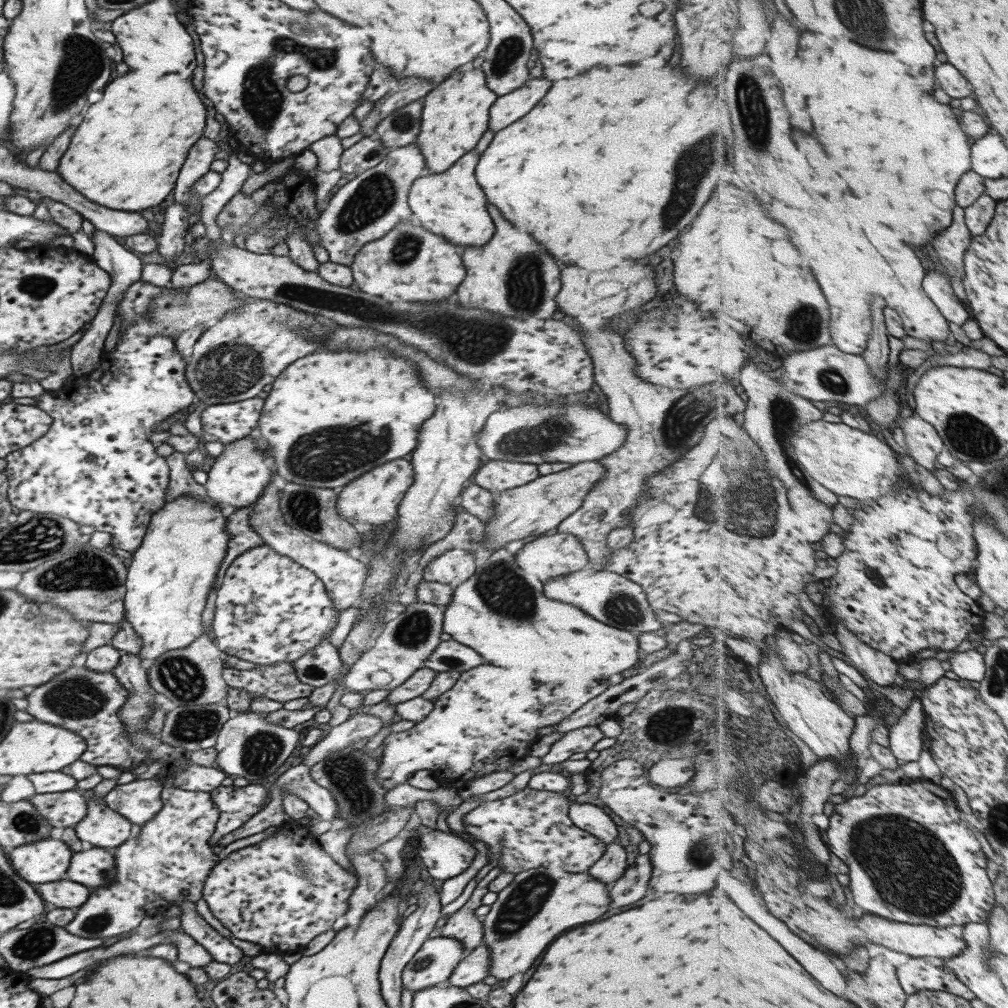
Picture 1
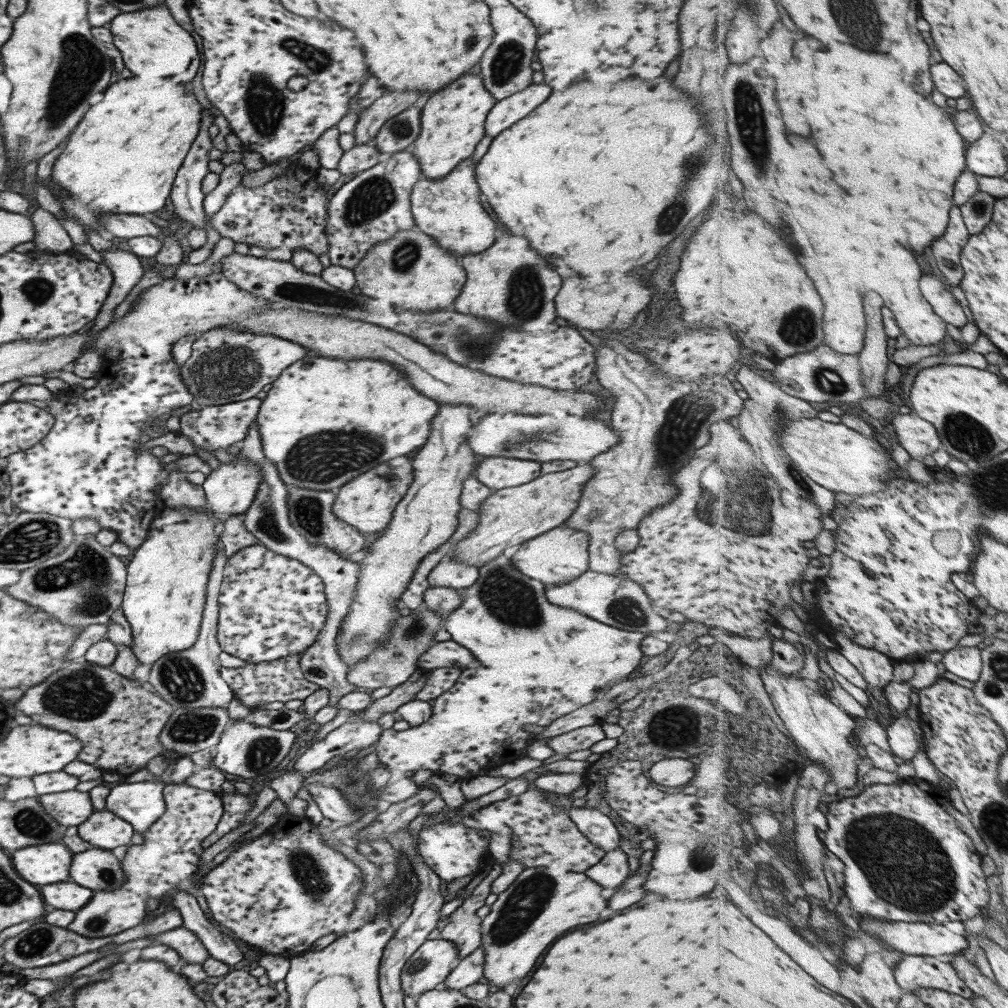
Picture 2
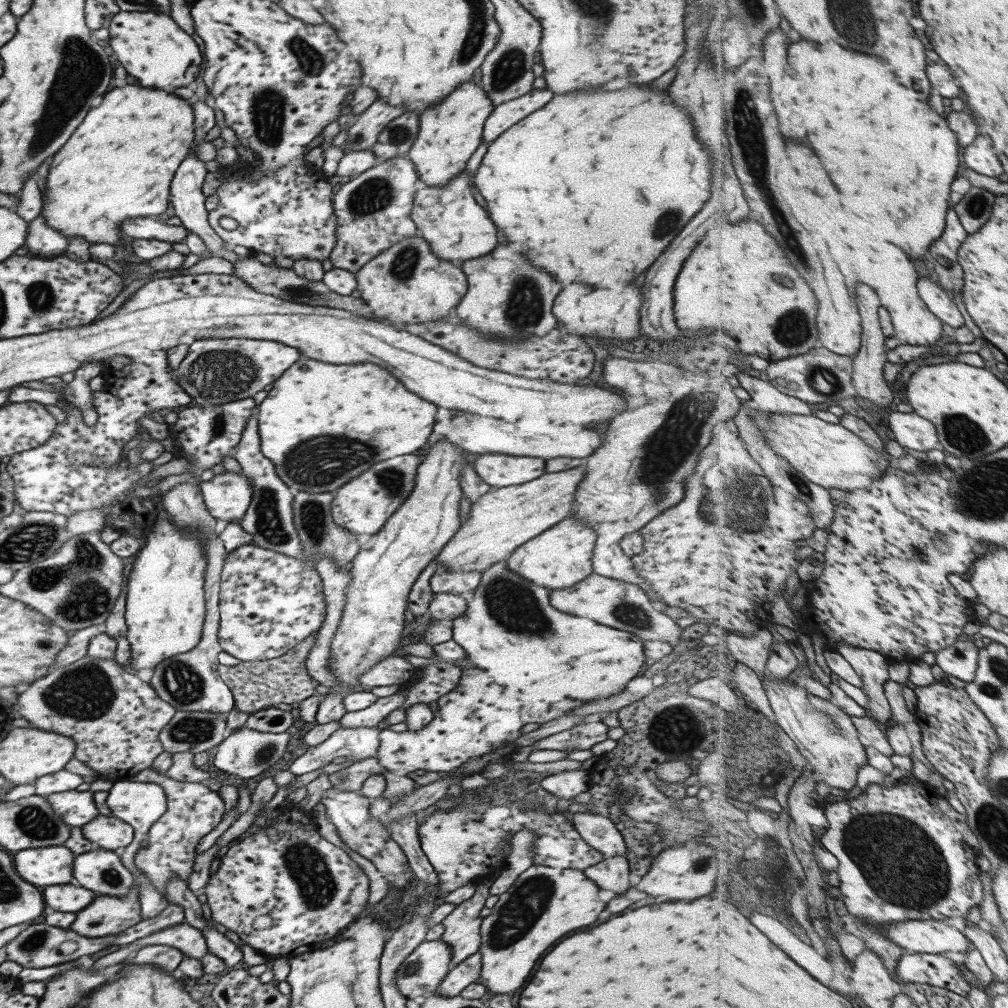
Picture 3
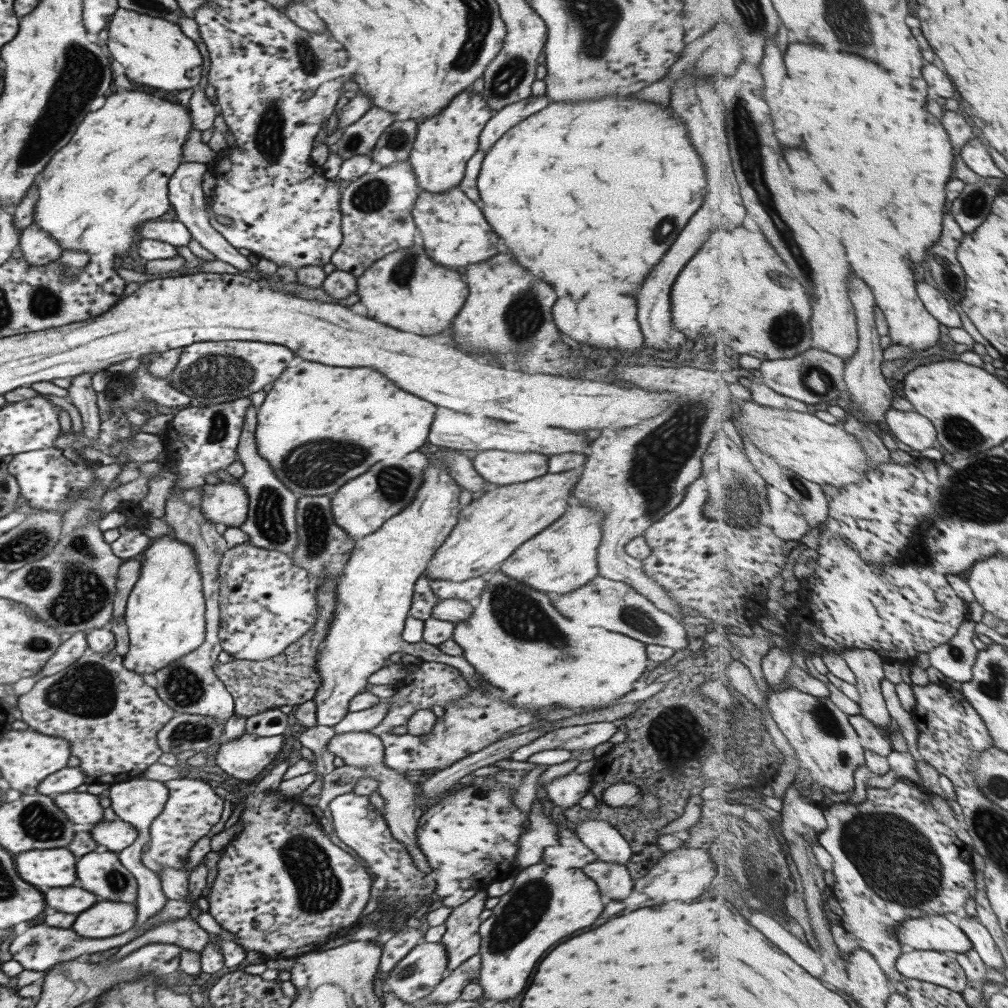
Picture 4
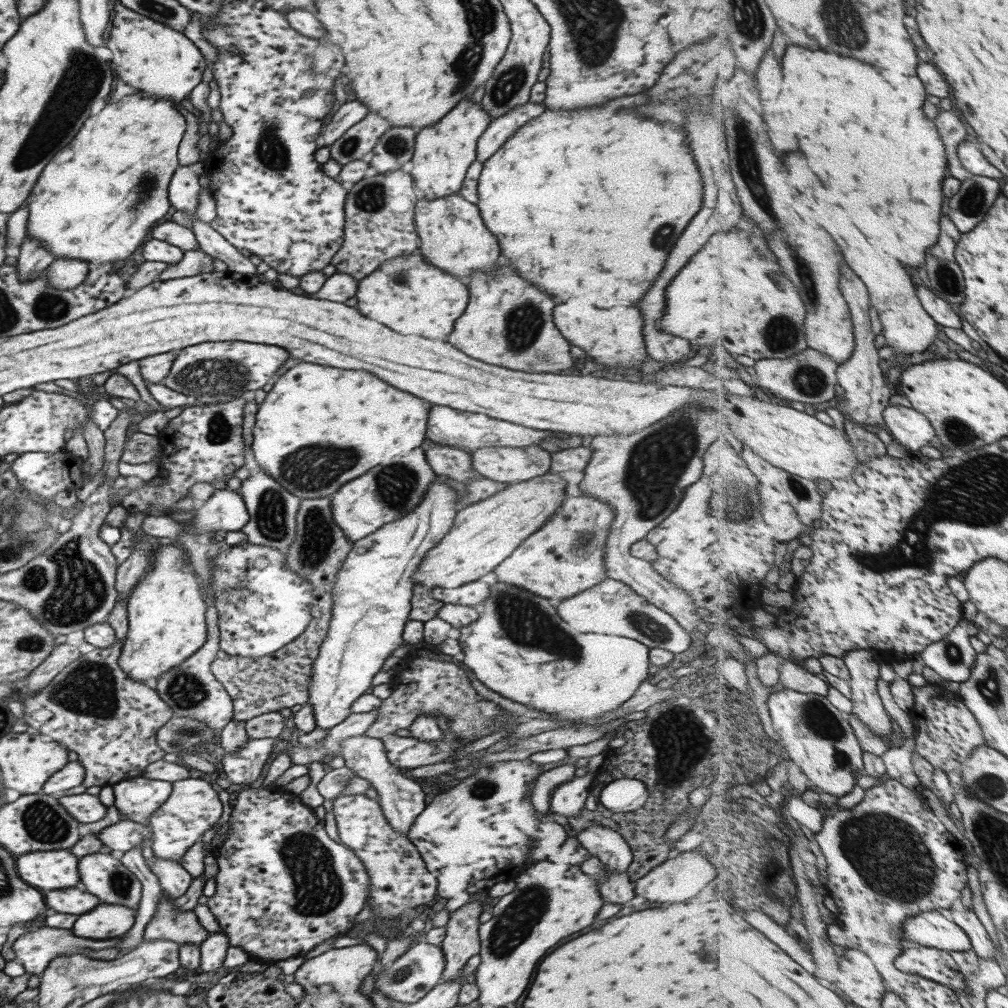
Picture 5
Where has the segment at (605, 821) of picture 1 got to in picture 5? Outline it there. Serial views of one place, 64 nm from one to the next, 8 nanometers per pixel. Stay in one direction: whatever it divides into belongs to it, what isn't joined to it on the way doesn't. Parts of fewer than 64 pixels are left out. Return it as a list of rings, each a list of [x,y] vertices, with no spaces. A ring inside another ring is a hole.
[[[589,826],[589,828],[583,828],[583,830],[579,831],[576,834],[576,839],[590,855],[598,858],[604,864],[606,873],[625,872],[632,861],[632,851],[628,844],[621,838],[620,834],[609,830],[609,828]]]

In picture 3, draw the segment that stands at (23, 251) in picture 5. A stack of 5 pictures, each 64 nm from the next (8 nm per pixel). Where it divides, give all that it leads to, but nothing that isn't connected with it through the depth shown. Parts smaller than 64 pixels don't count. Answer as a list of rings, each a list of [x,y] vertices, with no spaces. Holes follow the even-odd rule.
[[[37,213],[26,228],[24,244],[29,247],[28,253],[34,257],[52,259],[63,254],[68,245],[68,238],[47,226],[44,218]]]

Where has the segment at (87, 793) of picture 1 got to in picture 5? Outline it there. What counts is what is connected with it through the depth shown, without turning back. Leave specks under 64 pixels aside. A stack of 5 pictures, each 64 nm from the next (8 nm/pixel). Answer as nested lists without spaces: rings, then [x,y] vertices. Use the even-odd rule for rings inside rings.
[[[124,819],[98,830],[97,840],[109,850],[125,852],[135,845],[141,848],[143,840],[151,839],[148,826]]]

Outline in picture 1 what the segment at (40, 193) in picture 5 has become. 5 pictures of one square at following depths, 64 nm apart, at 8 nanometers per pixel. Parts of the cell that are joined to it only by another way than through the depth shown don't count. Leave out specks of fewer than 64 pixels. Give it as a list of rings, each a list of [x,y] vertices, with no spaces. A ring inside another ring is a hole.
[[[132,70],[127,72],[125,76],[119,76],[115,80],[111,80],[105,88],[103,88],[103,96],[99,102],[91,104],[83,116],[83,122],[77,126],[73,138],[69,141],[68,147],[58,160],[55,172],[69,185],[72,186],[81,197],[87,202],[93,202],[99,207],[118,210],[137,212],[150,207],[158,206],[163,202],[164,198],[174,189],[179,169],[185,162],[189,149],[195,144],[201,136],[205,128],[205,106],[201,103],[197,92],[191,86],[192,78],[183,78],[181,74],[151,74],[151,70]]]

